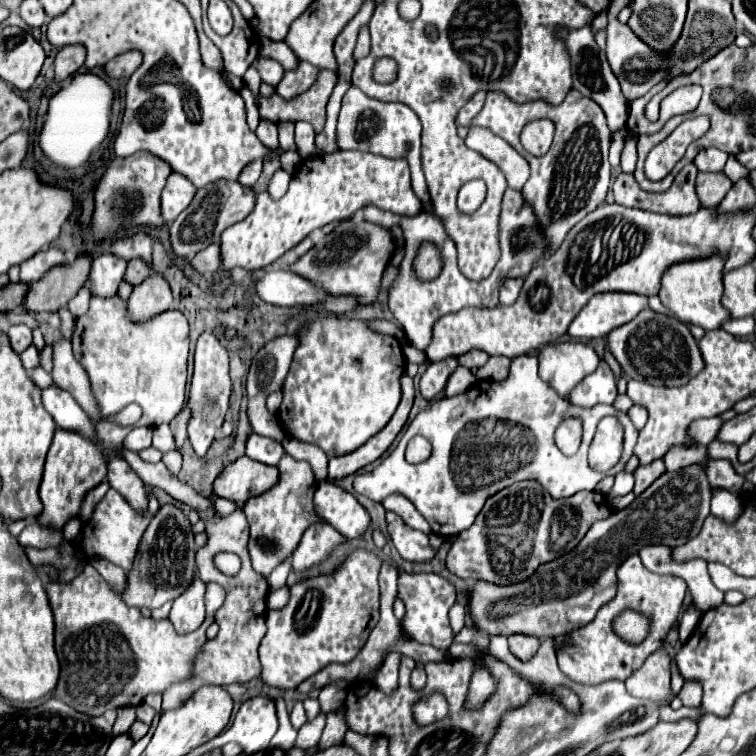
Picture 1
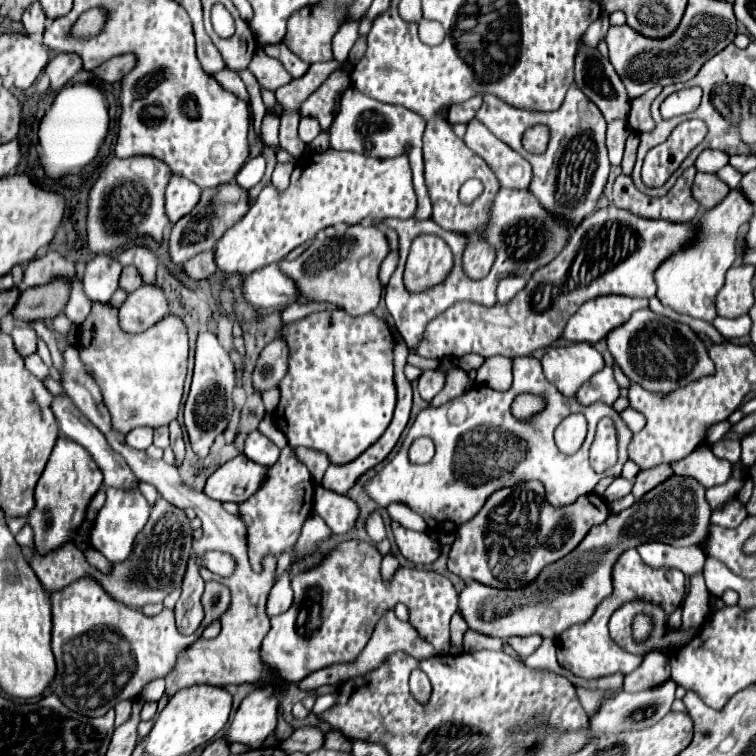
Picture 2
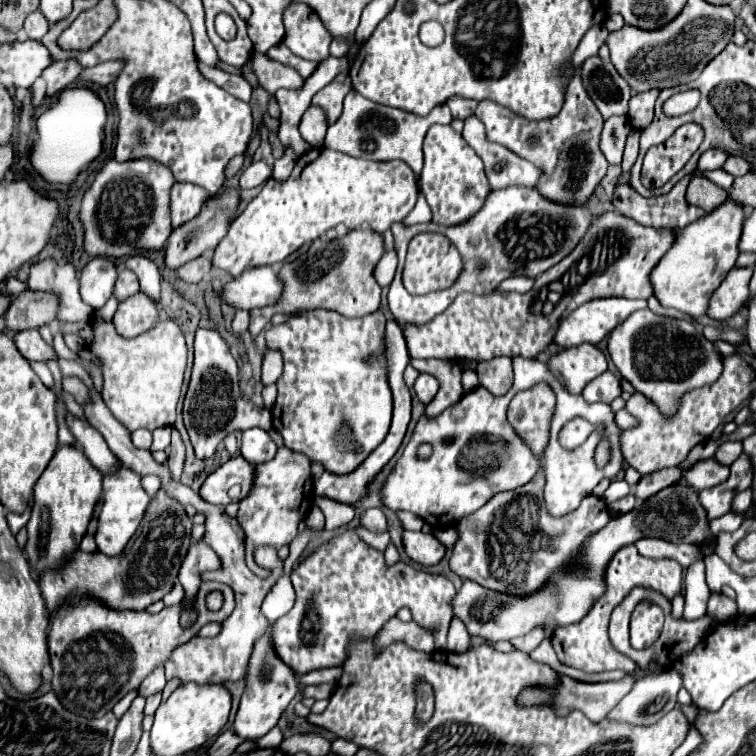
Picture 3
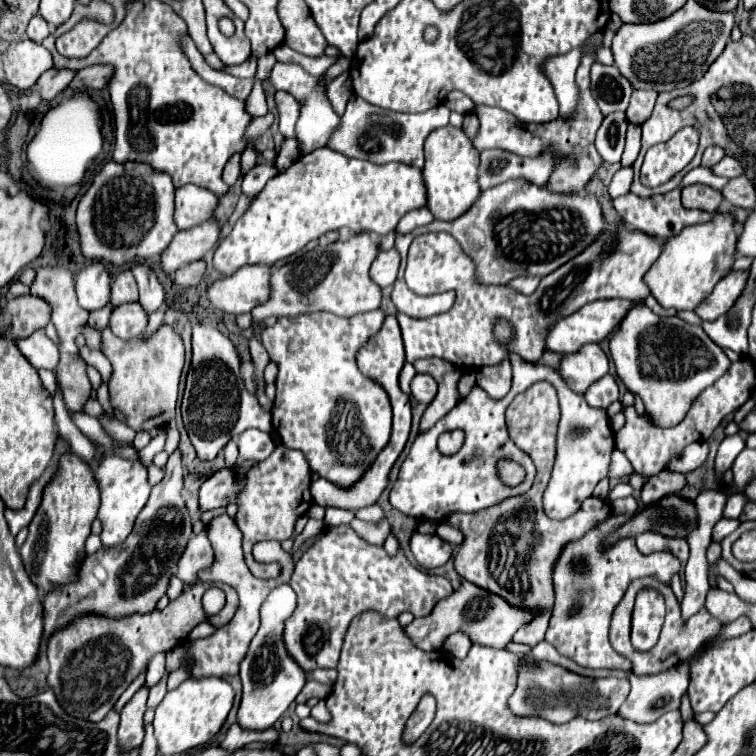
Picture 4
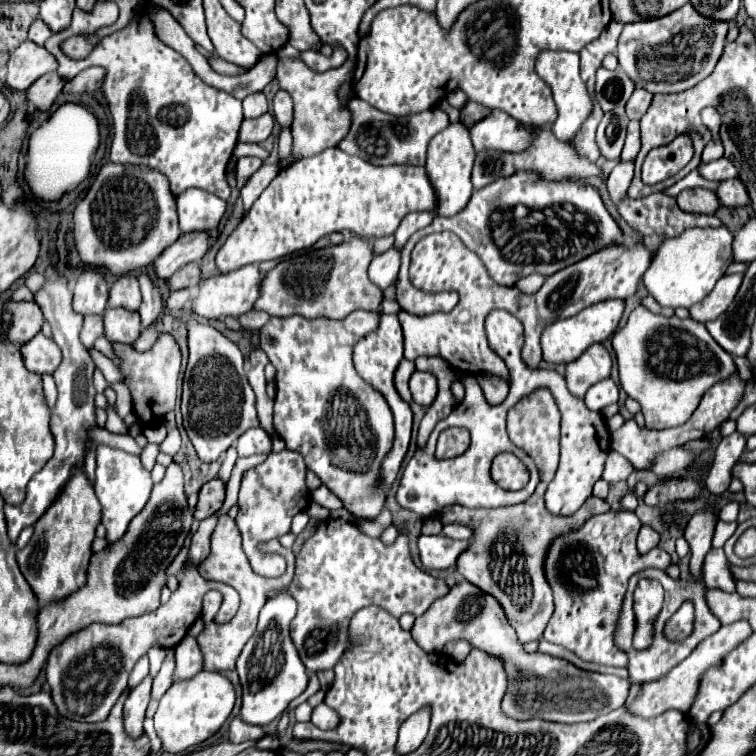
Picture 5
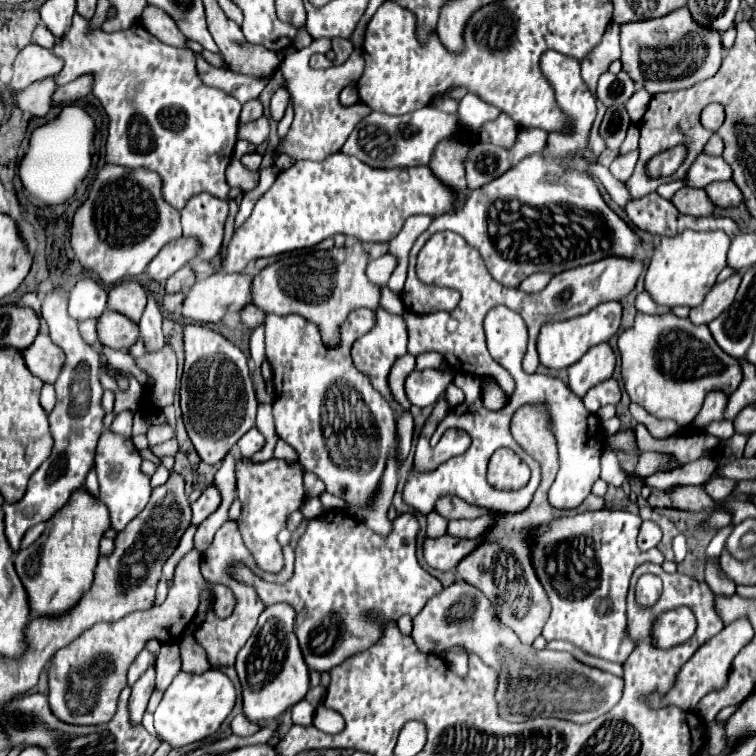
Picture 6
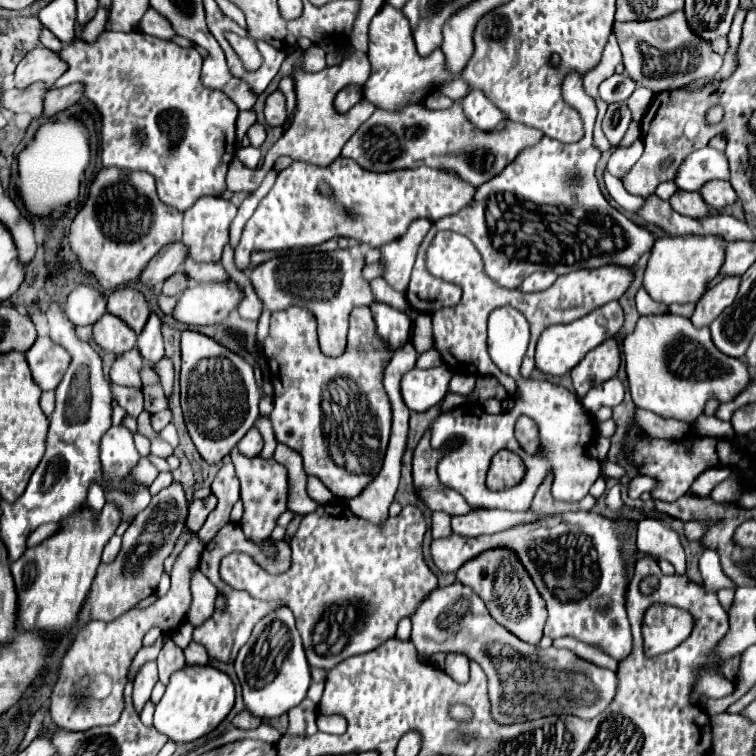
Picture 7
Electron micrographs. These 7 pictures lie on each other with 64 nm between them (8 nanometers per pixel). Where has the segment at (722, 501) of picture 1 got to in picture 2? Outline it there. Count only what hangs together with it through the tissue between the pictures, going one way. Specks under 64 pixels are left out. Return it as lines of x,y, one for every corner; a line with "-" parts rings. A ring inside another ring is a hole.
736,498
736,500
728,500
728,504
724,504
724,508
720,510
712,510
712,524
724,526
724,528
736,528
744,518
748,516
744,504

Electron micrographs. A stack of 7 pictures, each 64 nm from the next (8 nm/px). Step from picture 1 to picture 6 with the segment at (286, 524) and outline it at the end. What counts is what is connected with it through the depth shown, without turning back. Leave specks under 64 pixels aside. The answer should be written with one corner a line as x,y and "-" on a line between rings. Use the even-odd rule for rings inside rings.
270,458
262,464
242,464
236,462
236,480
238,480
238,498
242,502
242,514
238,518
238,528
242,532
246,548
252,552
256,564
264,572
278,574
284,568
282,548
276,540
278,532
286,528
286,520
294,510
300,510
304,502
304,468
300,464
288,464
286,460

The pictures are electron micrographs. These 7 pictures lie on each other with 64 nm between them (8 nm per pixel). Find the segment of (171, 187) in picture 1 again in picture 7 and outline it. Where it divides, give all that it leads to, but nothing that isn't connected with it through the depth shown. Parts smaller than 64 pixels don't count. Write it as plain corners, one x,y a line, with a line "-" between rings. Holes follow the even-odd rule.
202,196
184,212
184,238
182,242
188,246
190,258
196,262
218,262
222,256
222,248
228,242
228,228
236,216
236,206
224,198

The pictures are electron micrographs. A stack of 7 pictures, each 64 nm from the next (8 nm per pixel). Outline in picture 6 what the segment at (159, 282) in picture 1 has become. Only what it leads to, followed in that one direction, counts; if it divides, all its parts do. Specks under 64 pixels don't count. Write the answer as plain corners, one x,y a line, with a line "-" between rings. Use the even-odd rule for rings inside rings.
106,310
98,320
98,338
110,348
128,350
138,340
138,324
132,324
132,320
120,316
120,312

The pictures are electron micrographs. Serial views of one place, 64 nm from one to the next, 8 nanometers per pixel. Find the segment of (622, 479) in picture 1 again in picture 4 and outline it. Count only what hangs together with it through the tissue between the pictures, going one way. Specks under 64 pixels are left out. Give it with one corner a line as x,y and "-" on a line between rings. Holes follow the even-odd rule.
620,482
620,484
616,484
616,486
608,492
608,500
612,502
612,500
616,500
616,498
624,498
624,496
630,496
630,494
632,494
632,486
626,484
626,482

